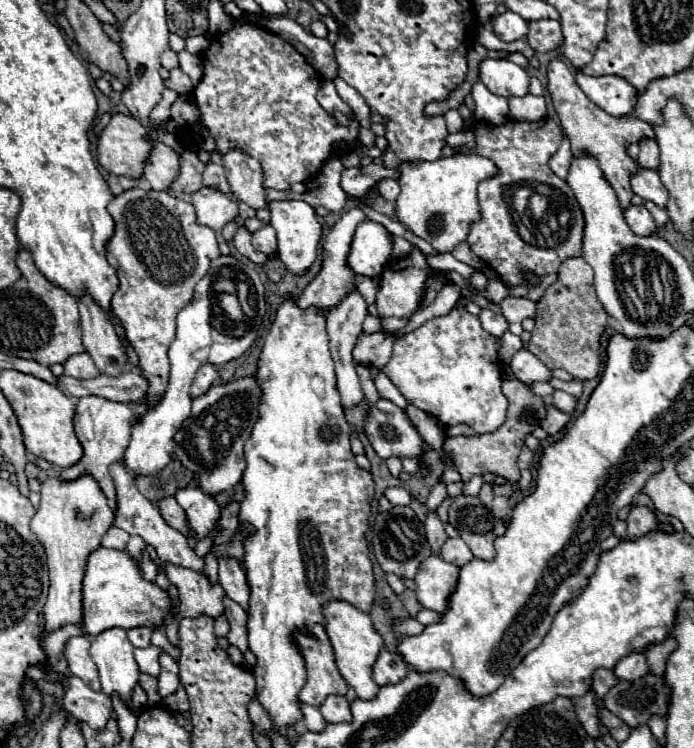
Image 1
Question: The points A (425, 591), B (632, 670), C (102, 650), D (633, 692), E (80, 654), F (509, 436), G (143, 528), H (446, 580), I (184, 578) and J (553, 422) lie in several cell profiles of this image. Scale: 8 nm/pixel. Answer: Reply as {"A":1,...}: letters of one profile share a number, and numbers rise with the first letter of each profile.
{"A":1,"B":2,"C":3,"D":4,"E":5,"F":6,"G":7,"H":1,"I":8,"J":9}

